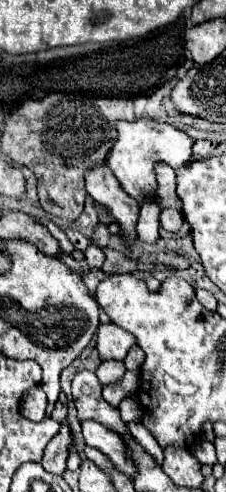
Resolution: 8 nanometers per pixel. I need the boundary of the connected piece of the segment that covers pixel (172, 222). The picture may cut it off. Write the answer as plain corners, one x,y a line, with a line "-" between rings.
173,208
162,209
160,213
160,224
166,231
177,232
184,223
183,215

